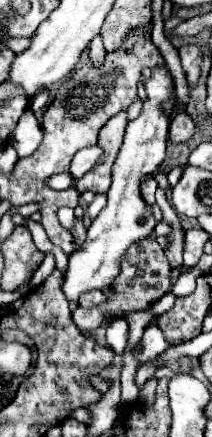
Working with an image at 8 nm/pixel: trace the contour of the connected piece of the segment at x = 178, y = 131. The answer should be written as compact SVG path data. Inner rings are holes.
M178 113L170 121L170 141L182 143L194 135L194 119L188 113Z

